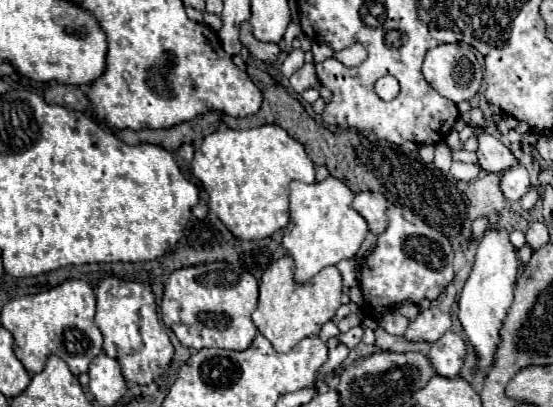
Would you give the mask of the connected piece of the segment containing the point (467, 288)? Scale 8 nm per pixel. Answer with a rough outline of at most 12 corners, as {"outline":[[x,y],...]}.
{"outline":[[489,226],[459,298],[459,320],[493,362],[513,302],[519,258]]}

